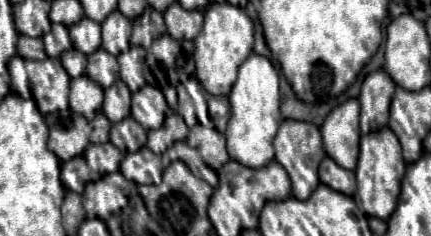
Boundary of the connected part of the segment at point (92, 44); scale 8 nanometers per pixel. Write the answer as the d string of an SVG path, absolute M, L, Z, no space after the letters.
M83 18L75 26L71 26L69 36L71 36L73 46L77 50L83 50L83 54L91 54L91 50L97 50L101 46L99 24L89 18Z

